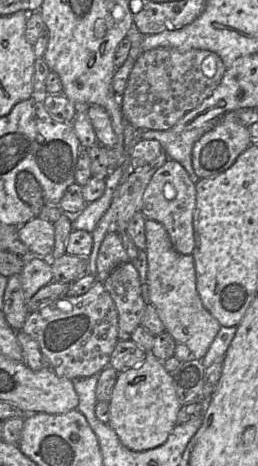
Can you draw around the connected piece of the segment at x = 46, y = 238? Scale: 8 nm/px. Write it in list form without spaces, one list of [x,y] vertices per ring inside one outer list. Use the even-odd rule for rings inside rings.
[[[35,217],[18,228],[17,237],[27,246],[31,256],[49,258],[54,249],[55,228],[52,222],[41,217]]]

